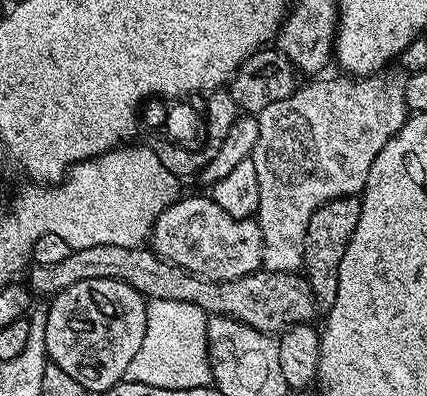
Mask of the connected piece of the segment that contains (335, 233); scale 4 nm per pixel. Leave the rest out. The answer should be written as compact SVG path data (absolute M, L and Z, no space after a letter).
M352 196L350 198L338 198L322 206L313 216L313 220L309 222L301 270L307 279L311 294L315 298L316 311L326 312L333 308L333 304L337 304L337 280L341 276L341 260L345 260L345 248L349 248L349 240L357 228L357 220L361 220L361 201L358 197Z

